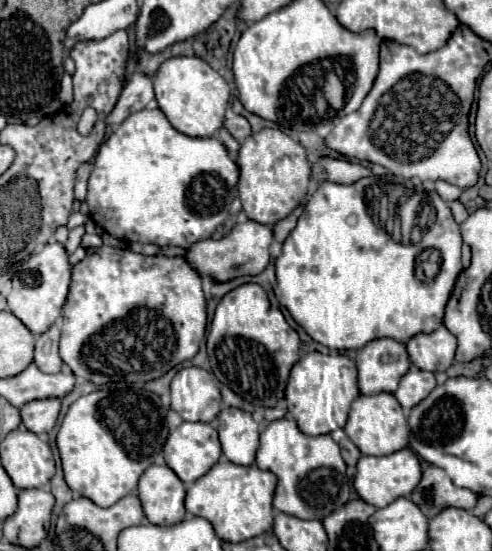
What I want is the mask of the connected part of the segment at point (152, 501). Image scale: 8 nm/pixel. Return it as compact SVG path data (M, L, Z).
M151 465L139 479L139 499L153 525L175 525L185 517L185 489L167 465Z

